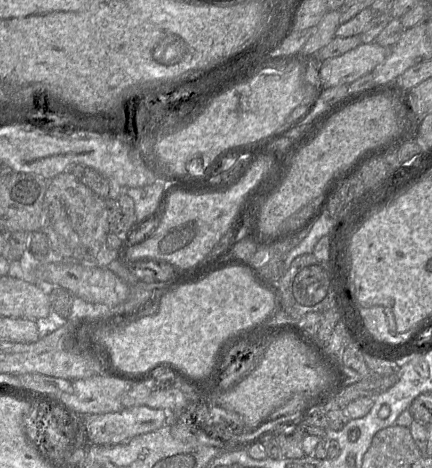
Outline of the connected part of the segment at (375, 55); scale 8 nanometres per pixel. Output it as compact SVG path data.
M362 43L343 55L319 62L321 90L351 84L371 73L387 57L389 47Z

